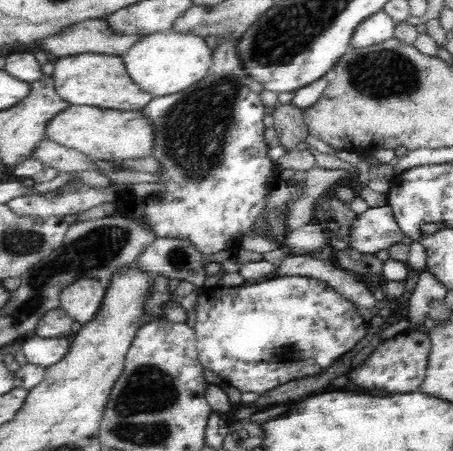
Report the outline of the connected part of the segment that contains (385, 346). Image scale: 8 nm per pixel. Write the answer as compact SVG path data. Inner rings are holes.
M422 327L401 332L392 339L380 343L359 369L351 371L351 381L357 387L363 387L365 391L372 389L382 393L417 391L427 373L431 348L431 337Z

